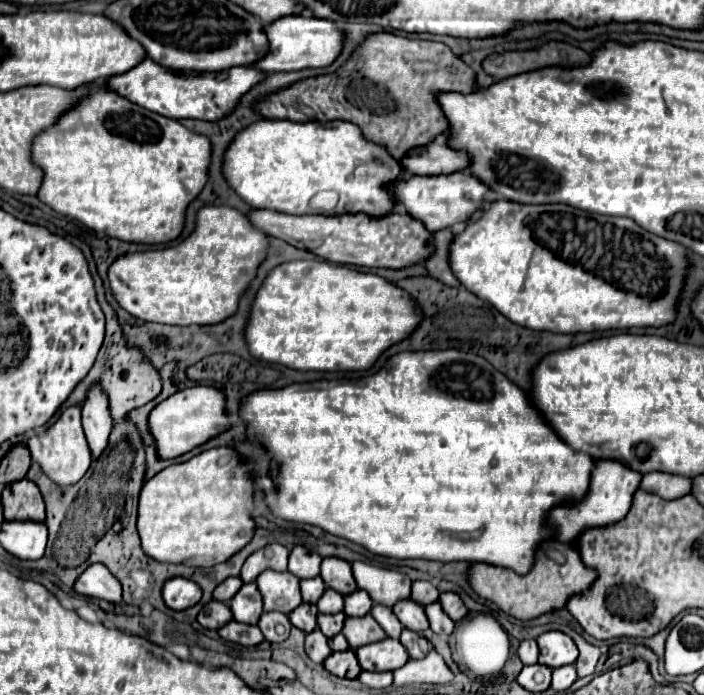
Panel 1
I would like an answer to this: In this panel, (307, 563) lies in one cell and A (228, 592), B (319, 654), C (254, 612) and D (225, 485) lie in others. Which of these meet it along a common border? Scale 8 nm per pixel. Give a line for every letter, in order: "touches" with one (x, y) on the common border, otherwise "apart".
A: apart
B: apart
C: apart
D: apart

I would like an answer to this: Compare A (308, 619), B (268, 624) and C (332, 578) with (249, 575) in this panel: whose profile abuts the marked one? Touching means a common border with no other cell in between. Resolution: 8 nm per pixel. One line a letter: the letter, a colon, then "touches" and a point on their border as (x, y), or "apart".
A: apart
B: apart
C: apart

